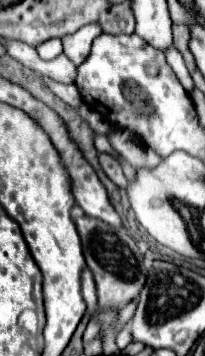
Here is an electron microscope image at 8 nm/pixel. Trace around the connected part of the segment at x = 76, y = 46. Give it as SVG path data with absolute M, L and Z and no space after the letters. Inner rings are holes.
M88 24L88 26L82 26L78 32L70 34L70 36L64 36L62 38L62 44L64 44L64 54L78 66L86 60L88 52L90 52L90 46L92 46L92 40L102 34L100 26L98 24Z

